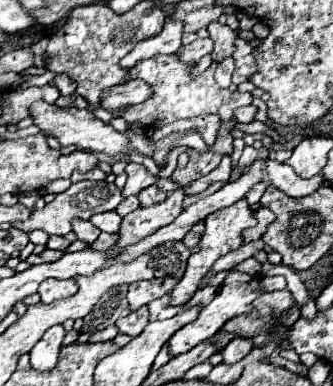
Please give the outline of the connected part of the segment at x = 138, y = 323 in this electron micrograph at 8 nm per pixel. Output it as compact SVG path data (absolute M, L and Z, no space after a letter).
M141 306L139 310L133 310L129 316L119 318L117 328L119 328L121 334L137 336L145 328L147 322L149 322L149 310L147 310L147 306Z

